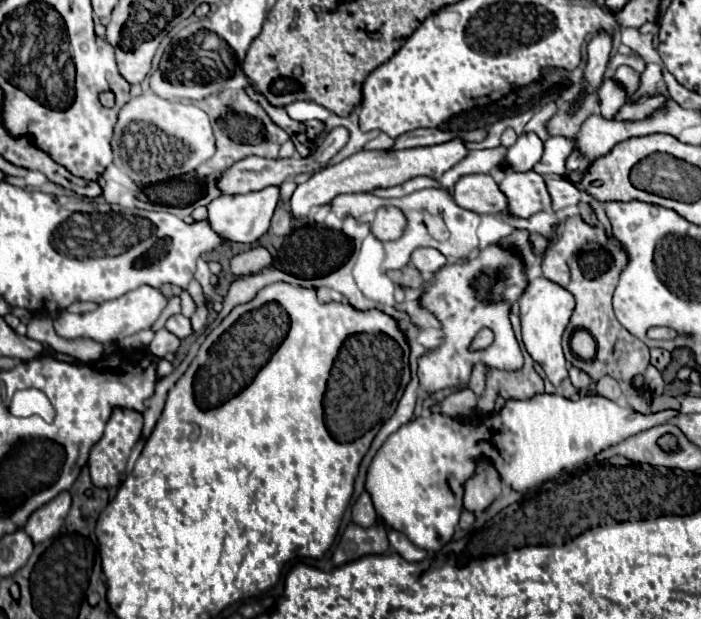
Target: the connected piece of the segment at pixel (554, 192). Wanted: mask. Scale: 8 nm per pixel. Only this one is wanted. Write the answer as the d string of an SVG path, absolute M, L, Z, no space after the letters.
M544 179L552 197L552 207L562 209L566 205L578 205L582 191L572 185L570 181L558 181L558 179Z

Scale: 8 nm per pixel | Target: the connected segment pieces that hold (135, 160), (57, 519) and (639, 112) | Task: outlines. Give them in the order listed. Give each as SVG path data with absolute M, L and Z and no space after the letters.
M152 93L130 99L118 113L112 137L114 165L138 185L184 175L214 155L214 135L208 115L196 105L168 101Z
M62 491L56 499L52 499L44 507L36 509L28 517L28 523L24 525L24 531L32 537L34 543L40 543L40 541L52 537L62 527L68 509L70 509L70 493Z
M656 93L656 95L644 95L636 101L626 101L620 111L614 115L616 121L644 121L652 117L658 109L664 109L666 105L666 95Z

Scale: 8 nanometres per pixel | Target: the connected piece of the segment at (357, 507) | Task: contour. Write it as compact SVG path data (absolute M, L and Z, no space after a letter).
M362 493L356 499L356 503L352 507L352 521L360 523L360 527L372 527L372 523L376 523L376 511L372 507L368 493Z

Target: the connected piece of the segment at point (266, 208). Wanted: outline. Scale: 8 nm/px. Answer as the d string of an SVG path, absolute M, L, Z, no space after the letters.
M270 185L260 191L250 191L246 195L220 195L208 205L208 221L212 223L212 229L220 233L222 237L236 241L236 243L254 243L258 241L270 227L270 219L276 211L276 205L280 201L280 187Z

